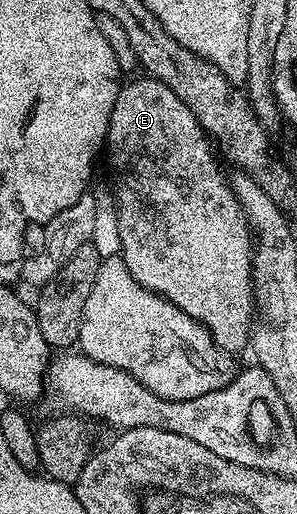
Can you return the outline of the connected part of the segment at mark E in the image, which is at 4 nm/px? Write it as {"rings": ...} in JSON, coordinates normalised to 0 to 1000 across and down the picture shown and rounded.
{"rings":[[[471,150],[418,163],[407,179],[387,189],[387,212],[374,212],[374,235],[354,261],[350,292],[367,294],[367,333],[380,339],[377,385],[387,389],[394,407],[394,430],[401,434],[401,477],[407,479],[404,504],[428,516],[441,539],[468,547],[498,566],[515,566],[529,574],[545,574],[562,586],[576,586],[616,609],[630,609],[663,628],[677,628],[714,656],[727,675],[744,677],[761,687],[801,687],[798,683],[828,681],[832,669],[845,660],[845,638],[859,626],[859,599],[852,593],[852,496],[845,494],[845,444],[838,432],[825,428],[818,407],[791,383],[774,350],[758,348],[744,335],[744,325],[731,319],[734,304],[724,300],[721,280],[707,265],[694,263],[690,253],[670,243],[657,220],[562,173],[529,154]]]}

